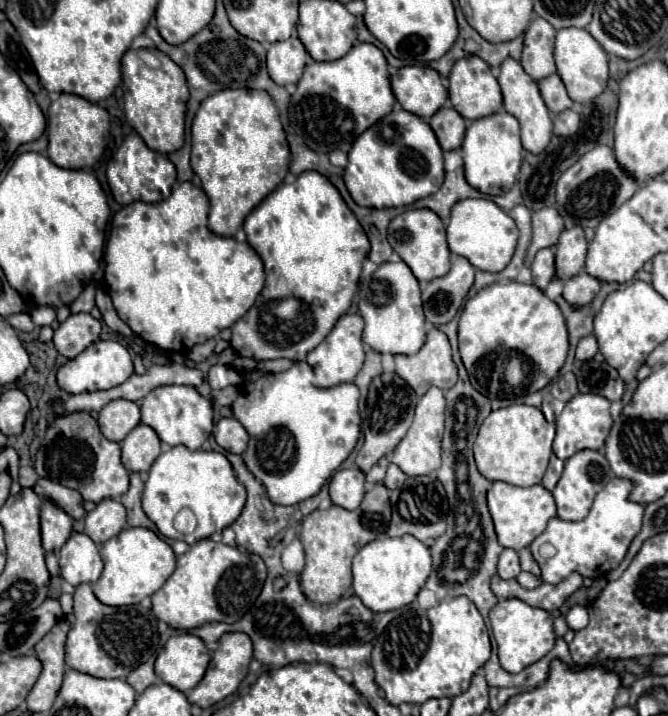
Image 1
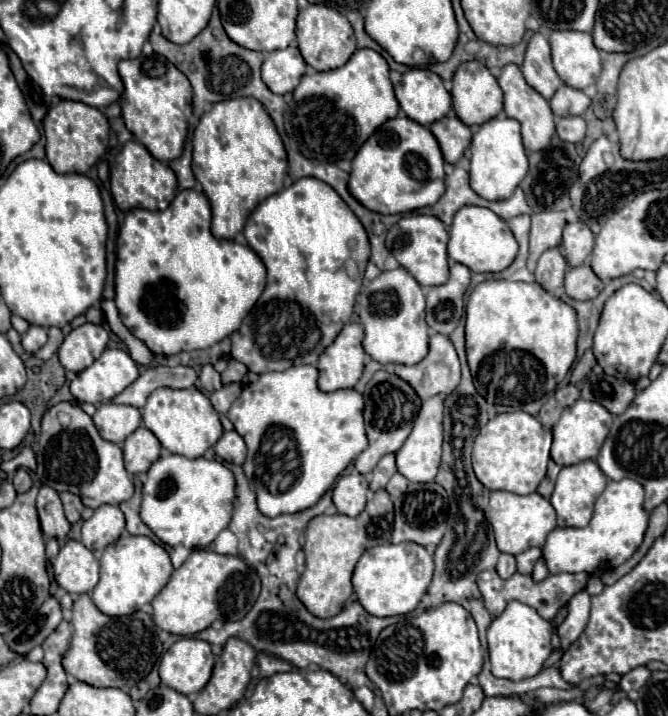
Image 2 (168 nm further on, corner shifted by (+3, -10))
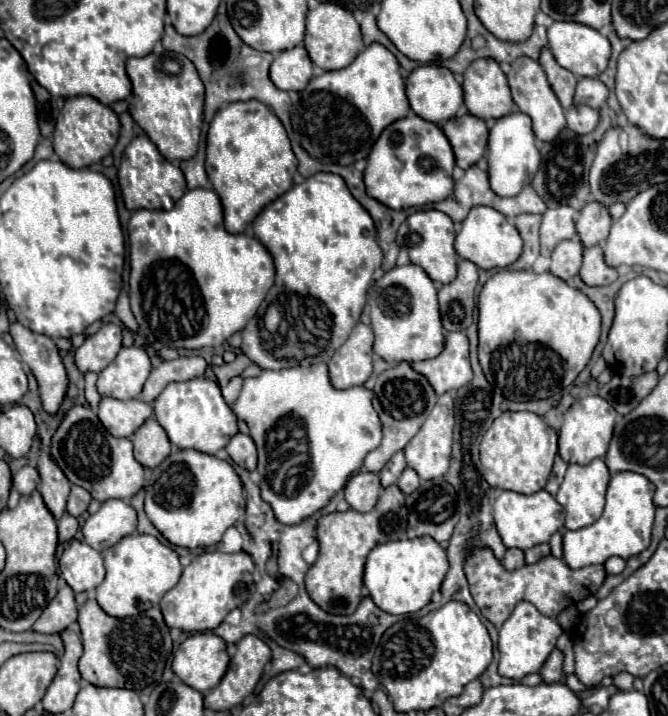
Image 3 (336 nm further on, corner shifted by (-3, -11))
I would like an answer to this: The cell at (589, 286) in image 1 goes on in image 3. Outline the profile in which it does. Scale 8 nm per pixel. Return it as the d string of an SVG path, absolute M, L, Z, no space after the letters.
M591 247L585 249L583 253L583 265L579 269L579 277L589 287L603 287L611 285L617 279L617 271L605 265L601 247Z

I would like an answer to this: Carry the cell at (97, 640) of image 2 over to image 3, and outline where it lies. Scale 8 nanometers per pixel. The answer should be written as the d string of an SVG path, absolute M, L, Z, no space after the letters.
M89 599L85 605L79 607L77 623L81 627L85 649L83 657L79 659L79 673L87 683L97 687L125 687L131 691L141 691L149 683L161 679L173 645L169 637L169 627L165 625L159 607L151 607L149 611L135 617L117 619L107 615L95 599Z

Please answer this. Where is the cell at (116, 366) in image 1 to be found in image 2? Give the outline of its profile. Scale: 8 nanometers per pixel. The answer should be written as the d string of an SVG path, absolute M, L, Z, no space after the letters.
M109 348L89 368L77 374L71 382L71 394L77 402L101 404L113 400L131 382L139 378L139 366L129 352Z

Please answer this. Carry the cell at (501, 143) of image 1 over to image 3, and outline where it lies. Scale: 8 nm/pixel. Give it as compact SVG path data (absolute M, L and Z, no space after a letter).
M519 111L509 113L495 121L489 131L489 145L487 145L487 175L489 185L499 197L515 197L525 185L531 183L537 167L539 167L539 151L535 147L535 135L531 131L531 119Z

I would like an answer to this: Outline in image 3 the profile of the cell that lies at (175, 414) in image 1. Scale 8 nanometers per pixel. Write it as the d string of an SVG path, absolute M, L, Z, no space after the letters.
M191 379L187 383L169 383L153 403L155 419L165 429L169 441L179 449L197 449L215 455L237 433L237 419L223 401L219 385L211 379Z

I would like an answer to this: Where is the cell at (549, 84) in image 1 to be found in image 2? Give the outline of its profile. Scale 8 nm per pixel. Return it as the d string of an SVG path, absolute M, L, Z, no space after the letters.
M563 84L549 100L549 104L555 116L579 116L589 108L591 98L583 90Z

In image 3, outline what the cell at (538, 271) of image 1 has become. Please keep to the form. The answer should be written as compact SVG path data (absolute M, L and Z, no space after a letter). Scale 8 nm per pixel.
M561 241L551 255L549 271L563 281L571 281L579 273L581 255L583 247L577 241Z

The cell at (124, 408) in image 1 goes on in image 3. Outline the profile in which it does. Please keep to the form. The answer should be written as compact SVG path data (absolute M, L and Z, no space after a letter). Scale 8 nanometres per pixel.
M103 397L97 415L103 427L113 437L129 437L153 415L153 407L149 403L143 403L141 399L119 401L119 399Z

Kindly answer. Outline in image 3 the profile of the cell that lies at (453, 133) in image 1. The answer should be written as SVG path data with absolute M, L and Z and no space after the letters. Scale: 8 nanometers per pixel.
M473 115L453 117L441 125L443 133L447 135L455 161L461 169L467 169L475 165L487 149L487 125L483 119L477 119Z

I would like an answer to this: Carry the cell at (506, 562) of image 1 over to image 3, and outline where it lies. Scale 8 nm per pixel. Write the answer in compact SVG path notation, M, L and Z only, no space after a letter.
M507 549L507 553L505 553L505 557L501 559L501 563L503 563L503 567L505 567L507 571L515 571L515 569L523 567L523 565L525 565L525 561L523 561L523 551L519 551L519 549Z

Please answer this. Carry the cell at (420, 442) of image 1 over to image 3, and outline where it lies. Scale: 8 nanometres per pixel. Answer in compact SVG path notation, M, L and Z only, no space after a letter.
M449 393L441 395L437 399L437 405L433 407L433 411L426 417L423 427L419 429L419 433L407 443L405 451L405 459L407 465L411 469L417 471L417 475L427 481L427 479L435 479L435 477L443 477L449 469L449 459L451 459L451 435L453 435L453 425L455 425L455 417L453 417L453 399Z

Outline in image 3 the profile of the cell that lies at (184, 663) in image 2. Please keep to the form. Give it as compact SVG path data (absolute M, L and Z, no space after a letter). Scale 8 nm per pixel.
M197 633L185 639L173 657L173 673L197 691L213 689L225 675L229 655L225 641L213 633Z

